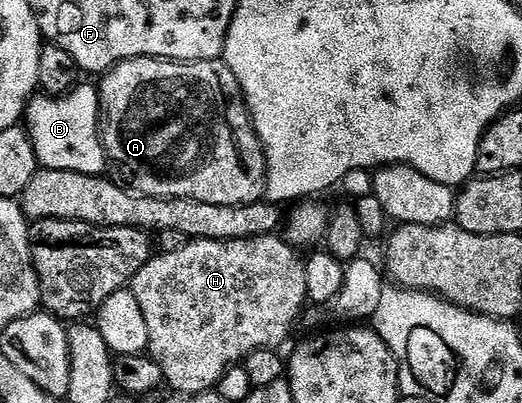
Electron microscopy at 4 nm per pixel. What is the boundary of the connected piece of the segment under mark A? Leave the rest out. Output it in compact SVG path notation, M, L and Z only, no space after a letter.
M131 58L125 62L120 62L112 67L99 79L98 89L100 92L100 138L104 142L104 151L108 154L108 161L120 175L119 181L125 187L131 188L135 193L144 194L147 198L189 198L190 200L202 200L206 204L226 204L227 206L249 206L251 202L261 201L264 194L264 179L266 177L266 163L264 160L264 145L260 143L259 136L256 135L256 130L252 126L252 116L248 113L248 104L238 80L234 76L234 72L223 60L213 60L211 62L173 62L166 58Z

